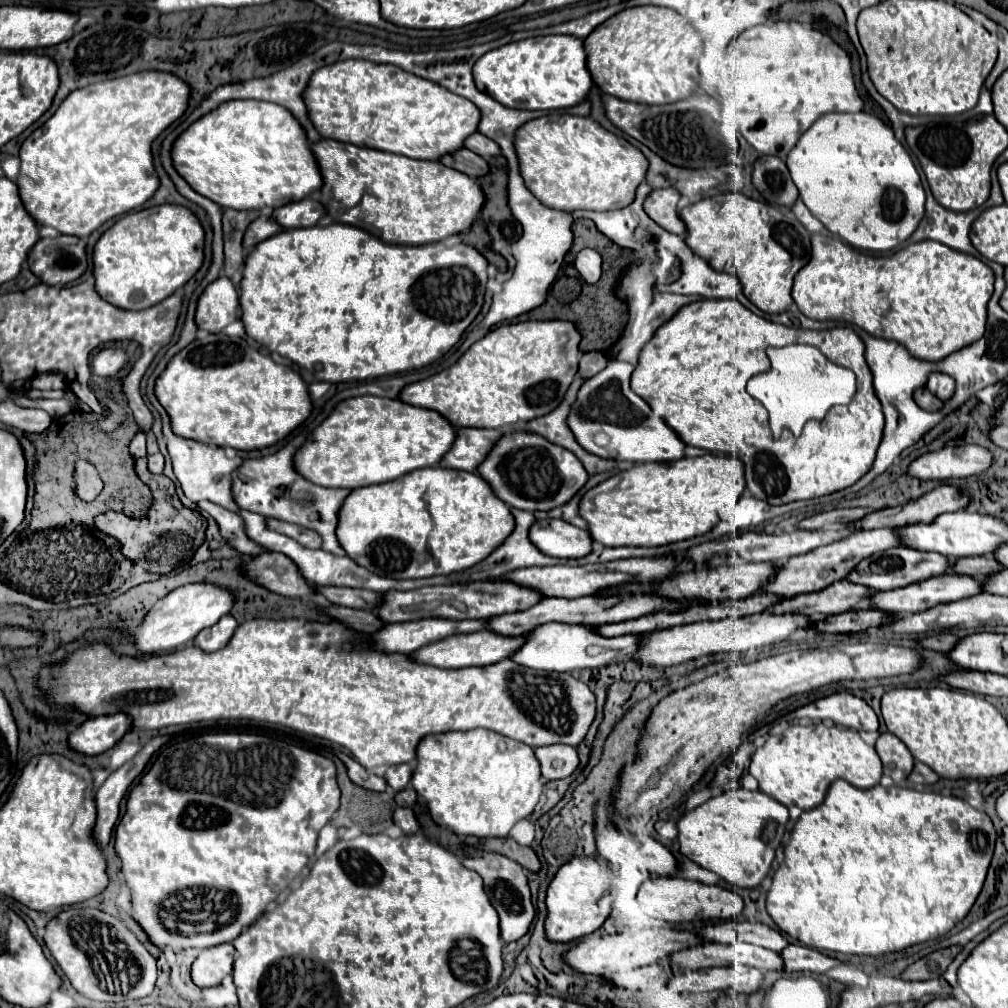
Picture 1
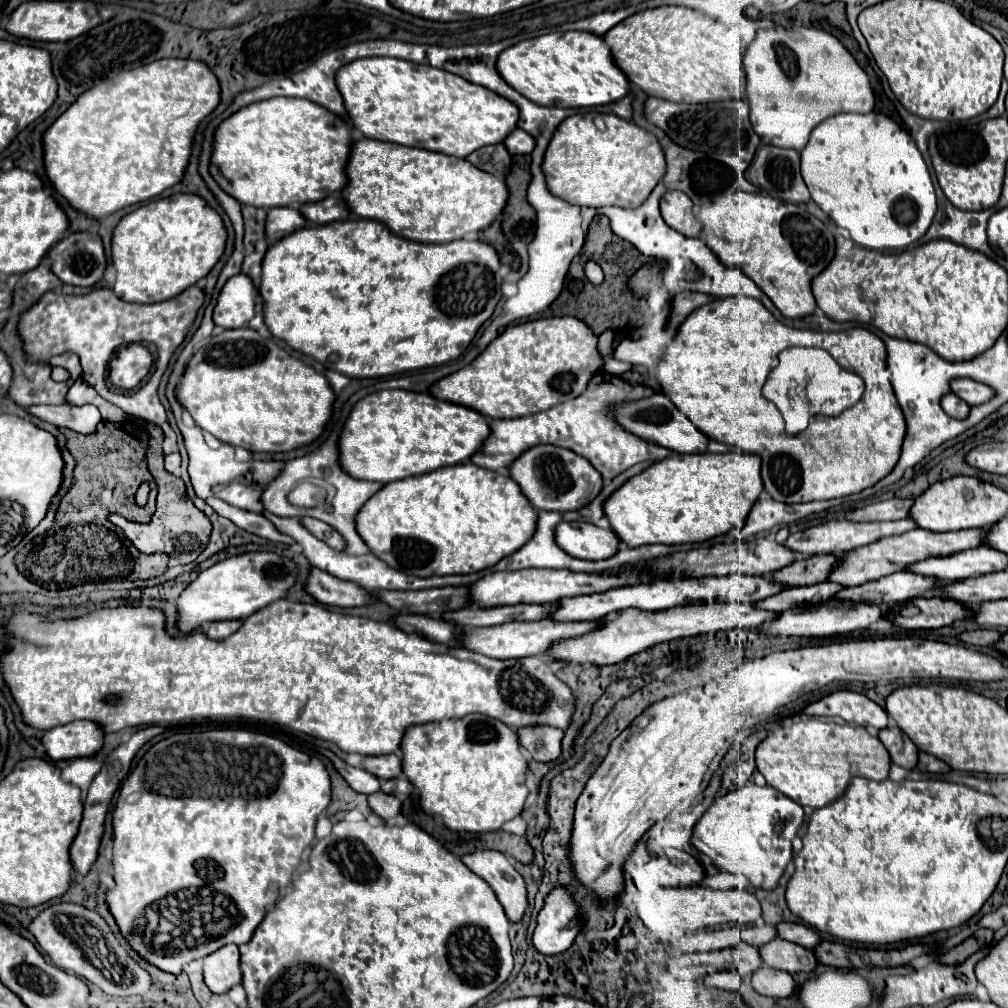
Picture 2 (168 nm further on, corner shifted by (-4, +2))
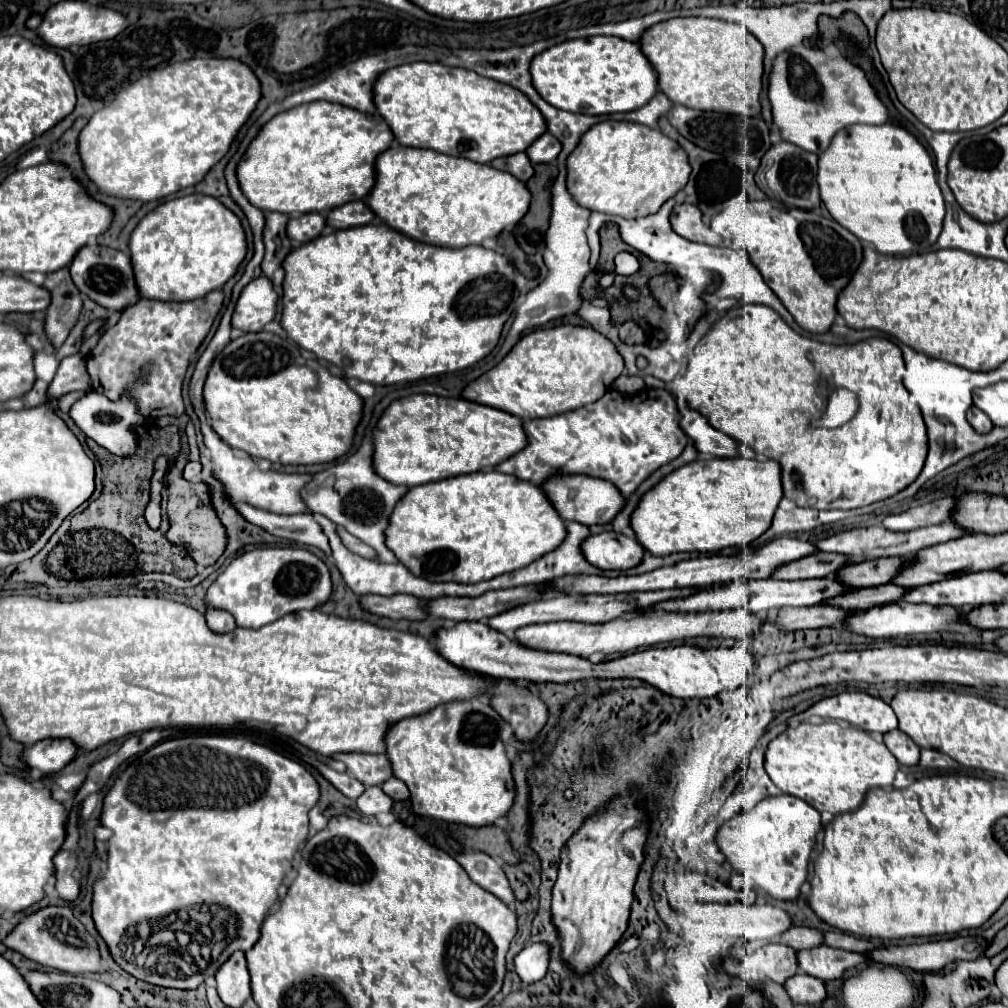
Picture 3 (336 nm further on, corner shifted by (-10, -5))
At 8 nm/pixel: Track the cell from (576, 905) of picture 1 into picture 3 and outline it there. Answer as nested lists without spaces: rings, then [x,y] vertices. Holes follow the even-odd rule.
[[[531,943],[515,957],[515,967],[523,983],[535,983],[547,975],[549,949],[551,947],[547,943]]]

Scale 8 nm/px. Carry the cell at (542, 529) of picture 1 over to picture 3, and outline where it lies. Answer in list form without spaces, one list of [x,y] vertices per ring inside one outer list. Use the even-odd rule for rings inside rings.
[[[613,531],[589,535],[581,543],[581,551],[591,565],[599,569],[619,569],[619,571],[631,569],[637,563],[641,563],[645,553],[637,539]]]

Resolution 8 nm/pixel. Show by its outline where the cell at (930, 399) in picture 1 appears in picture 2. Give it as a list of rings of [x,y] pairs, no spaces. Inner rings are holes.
[[[947,394],[943,400],[941,400],[941,406],[943,406],[943,410],[949,414],[949,416],[953,416],[953,418],[959,418],[959,420],[965,420],[967,416],[969,416],[969,410],[971,410],[971,406],[967,404],[967,402],[963,402],[959,396],[955,396],[955,394]]]

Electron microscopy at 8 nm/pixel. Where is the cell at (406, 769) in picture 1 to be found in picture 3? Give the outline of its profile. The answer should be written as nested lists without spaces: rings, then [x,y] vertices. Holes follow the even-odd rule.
[[[341,753],[333,759],[339,759],[347,765],[347,771],[355,775],[365,785],[383,785],[385,779],[393,777],[391,761],[387,755],[365,755],[365,753]]]

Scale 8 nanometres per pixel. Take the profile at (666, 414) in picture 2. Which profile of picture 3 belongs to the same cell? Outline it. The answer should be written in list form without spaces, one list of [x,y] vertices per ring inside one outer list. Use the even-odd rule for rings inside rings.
[[[689,411],[679,419],[679,427],[685,431],[697,453],[713,455],[713,457],[735,457],[737,455],[737,441],[729,435],[713,429],[707,419],[697,413]]]

